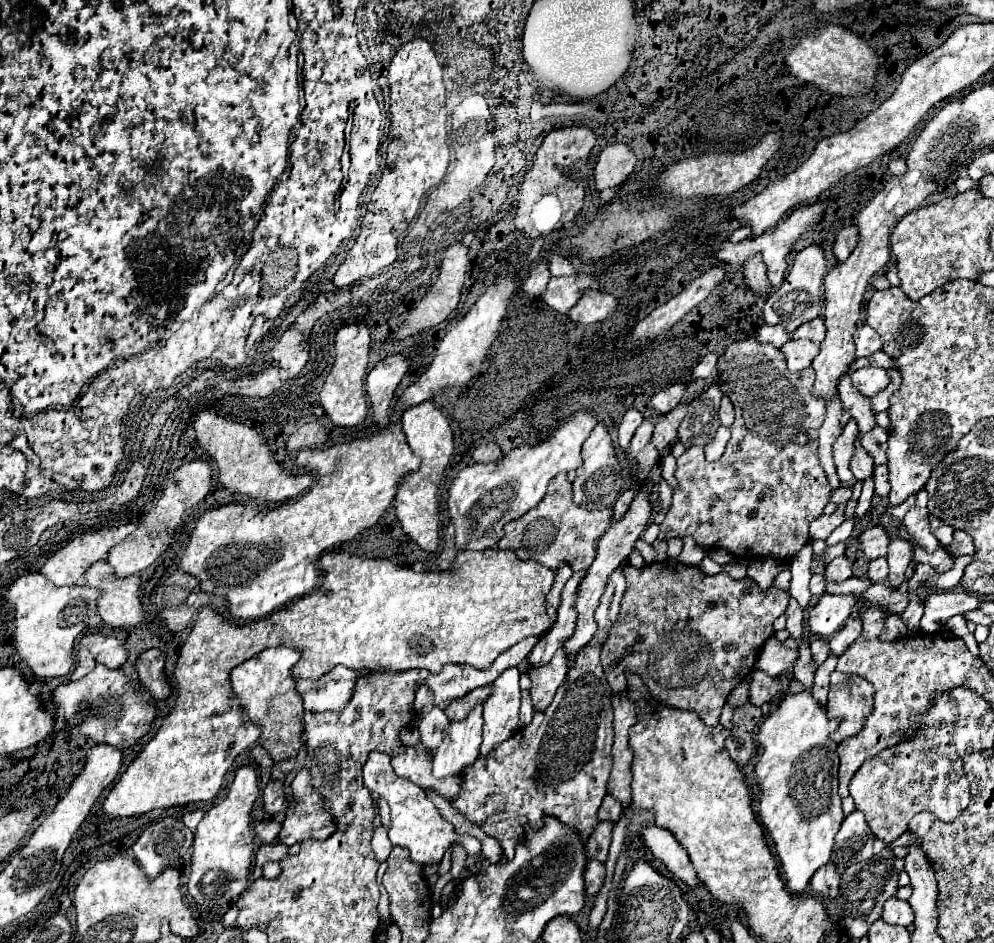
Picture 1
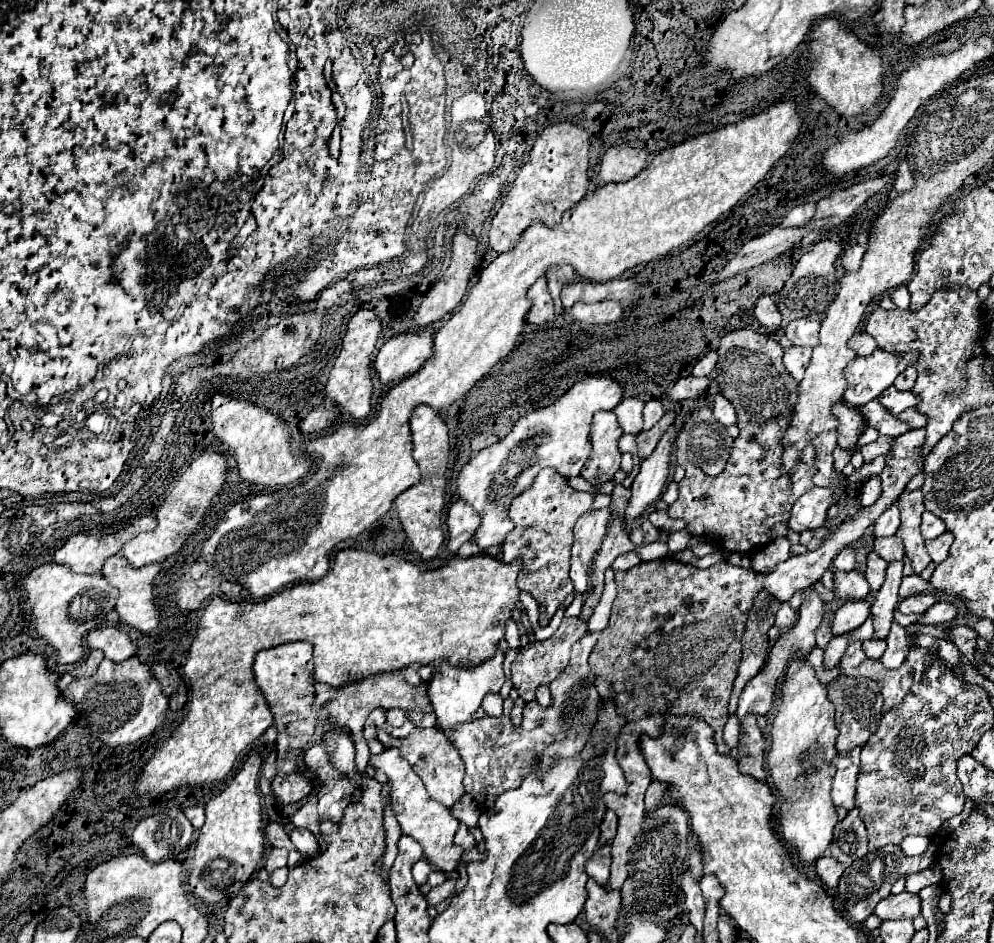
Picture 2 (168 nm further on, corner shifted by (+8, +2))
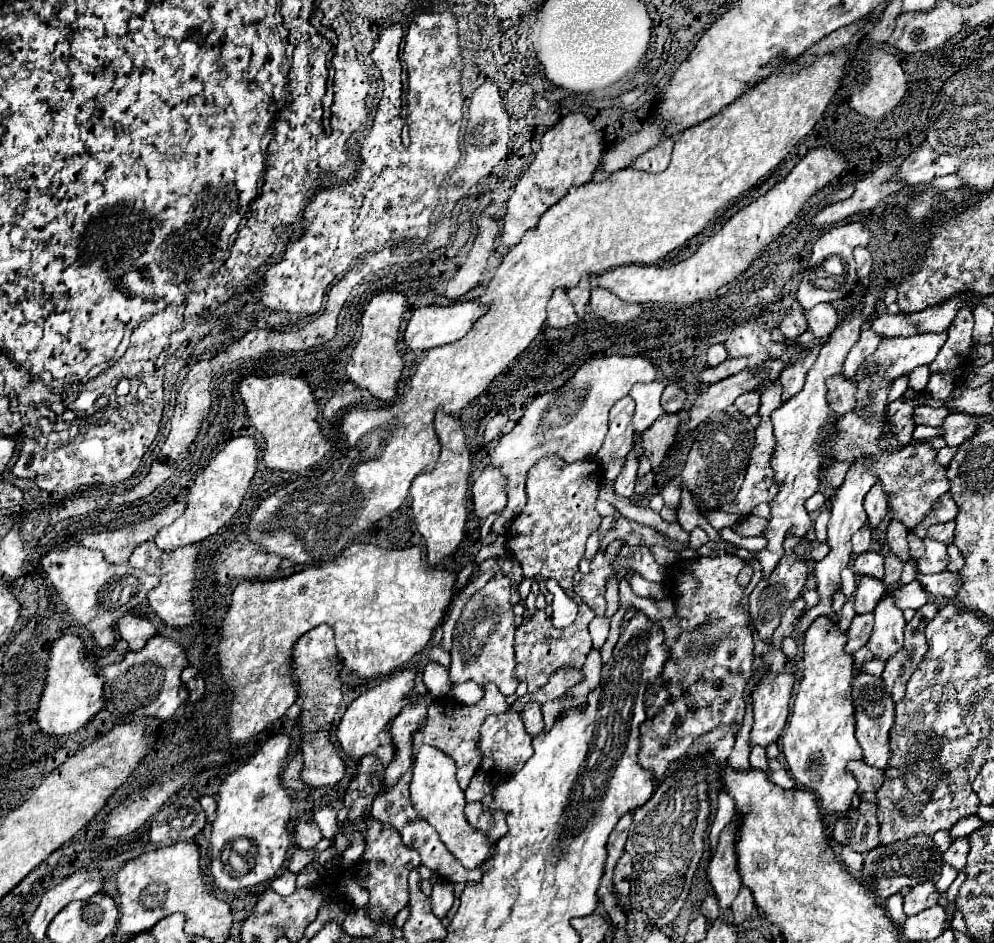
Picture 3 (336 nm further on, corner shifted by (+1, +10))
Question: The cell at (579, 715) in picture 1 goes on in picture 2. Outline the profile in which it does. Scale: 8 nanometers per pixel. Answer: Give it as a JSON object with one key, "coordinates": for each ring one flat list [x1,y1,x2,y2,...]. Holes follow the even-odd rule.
{"coordinates":[[586,632,574,646,568,668,550,684,552,704,542,708,538,702,524,706,524,720,515,727,509,716,481,718,458,726,452,742,466,764,464,788,466,794,482,808,490,810,498,798,510,788,518,788,532,772,548,770,560,758,574,758,592,738,592,726,598,722,600,696,594,686,594,674,590,674,588,656,596,646,602,632]]}

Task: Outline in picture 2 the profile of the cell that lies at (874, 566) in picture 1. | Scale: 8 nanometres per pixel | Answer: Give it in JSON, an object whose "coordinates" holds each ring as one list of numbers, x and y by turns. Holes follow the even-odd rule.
{"coordinates":[[872,552,868,554,864,576,866,576,866,580,868,580,868,584,870,584,870,588,872,588,872,590,878,590,878,588,882,586,886,566,888,566,888,562,886,562,886,560,882,560,878,554,872,554]]}

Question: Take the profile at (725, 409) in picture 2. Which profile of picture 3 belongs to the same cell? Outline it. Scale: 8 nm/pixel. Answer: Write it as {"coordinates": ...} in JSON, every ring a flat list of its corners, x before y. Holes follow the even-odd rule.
{"coordinates":[[753,392,753,394,745,394,741,398,737,398,735,406,745,414,745,416,753,416,759,412,759,404,761,404,761,394]]}

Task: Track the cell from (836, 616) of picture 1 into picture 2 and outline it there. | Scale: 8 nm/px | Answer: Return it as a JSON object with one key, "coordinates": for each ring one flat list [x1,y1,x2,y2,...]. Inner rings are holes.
{"coordinates":[[834,572,834,592,838,600,864,600,870,592,870,586,862,572]]}

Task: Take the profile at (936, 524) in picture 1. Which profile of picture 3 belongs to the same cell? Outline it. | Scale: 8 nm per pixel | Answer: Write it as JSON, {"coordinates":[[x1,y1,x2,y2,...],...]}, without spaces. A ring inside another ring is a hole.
{"coordinates":[[945,492,945,494,943,494,943,496,933,504,933,508,931,508,931,512,925,516,925,520,923,520,923,522,921,522,913,532,915,532,919,538,925,538,929,526,949,522,949,520,953,520,953,518,957,516,957,512,959,512,957,502,953,502,951,494]]}

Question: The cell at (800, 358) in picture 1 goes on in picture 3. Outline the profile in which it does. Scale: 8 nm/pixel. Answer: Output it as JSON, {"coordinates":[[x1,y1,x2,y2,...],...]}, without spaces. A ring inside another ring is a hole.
{"coordinates":[[813,350,813,354,805,354,805,358,801,358,801,362,797,362,797,366,789,366,789,370,785,370,779,378,783,394,781,400,787,402,789,398,793,398,805,384,805,376,811,370,813,362,817,358,817,350]]}

